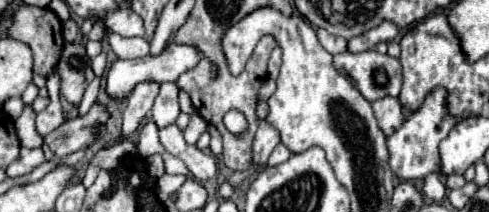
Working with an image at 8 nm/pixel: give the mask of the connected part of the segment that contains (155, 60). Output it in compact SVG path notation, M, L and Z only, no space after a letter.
M170 43L160 55L146 55L142 59L118 59L112 63L112 67L106 73L106 93L112 99L126 99L138 83L146 83L146 81L154 81L158 85L174 83L186 69L192 69L198 63L198 57L202 57L202 53L198 53L198 49L194 47Z

